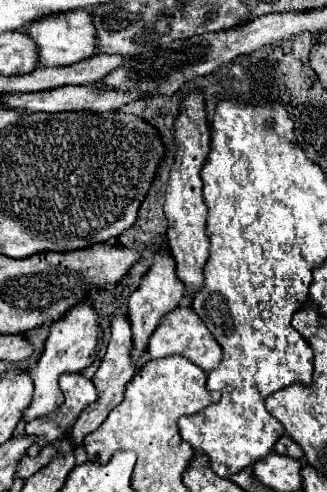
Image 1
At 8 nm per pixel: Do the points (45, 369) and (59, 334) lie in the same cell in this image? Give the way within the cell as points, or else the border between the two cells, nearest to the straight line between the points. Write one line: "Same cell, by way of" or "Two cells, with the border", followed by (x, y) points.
Same cell, by way of (52, 352)

